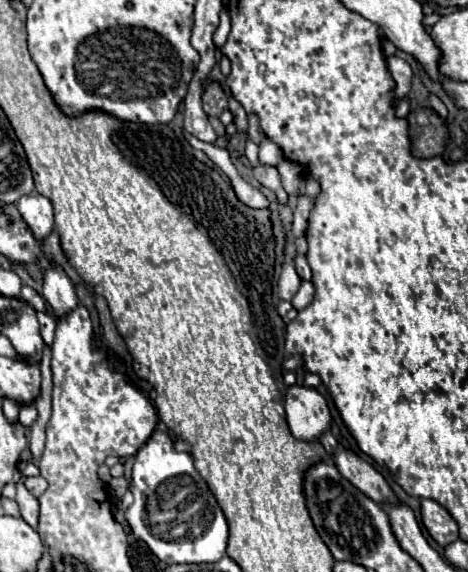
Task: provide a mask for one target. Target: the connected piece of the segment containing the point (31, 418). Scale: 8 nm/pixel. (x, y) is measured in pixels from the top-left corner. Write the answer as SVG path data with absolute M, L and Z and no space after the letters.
M31 403L31 405L23 405L21 407L21 413L19 413L19 423L23 425L23 427L31 427L33 423L35 423L35 419L37 419L37 409L35 409L35 405Z

